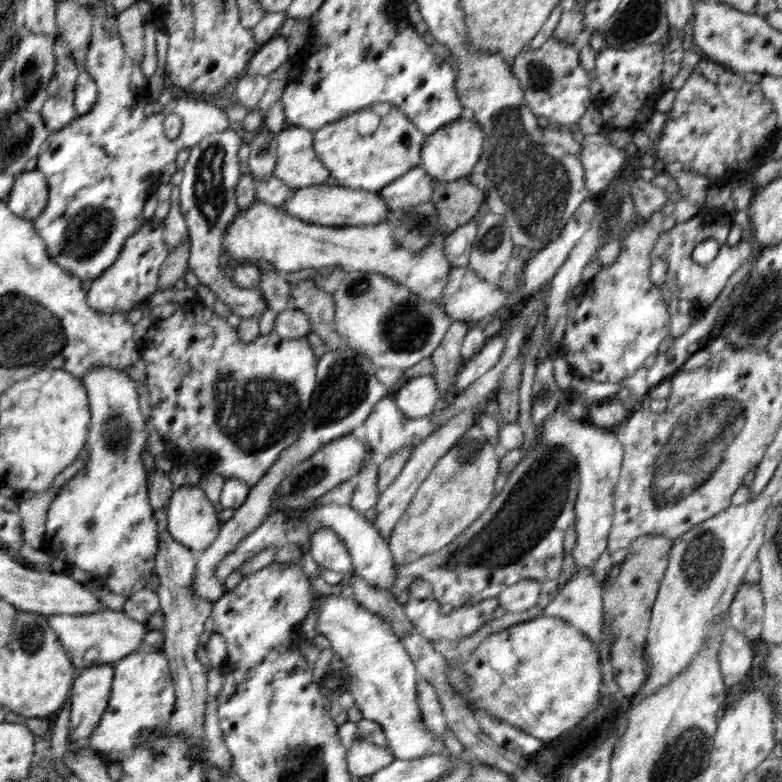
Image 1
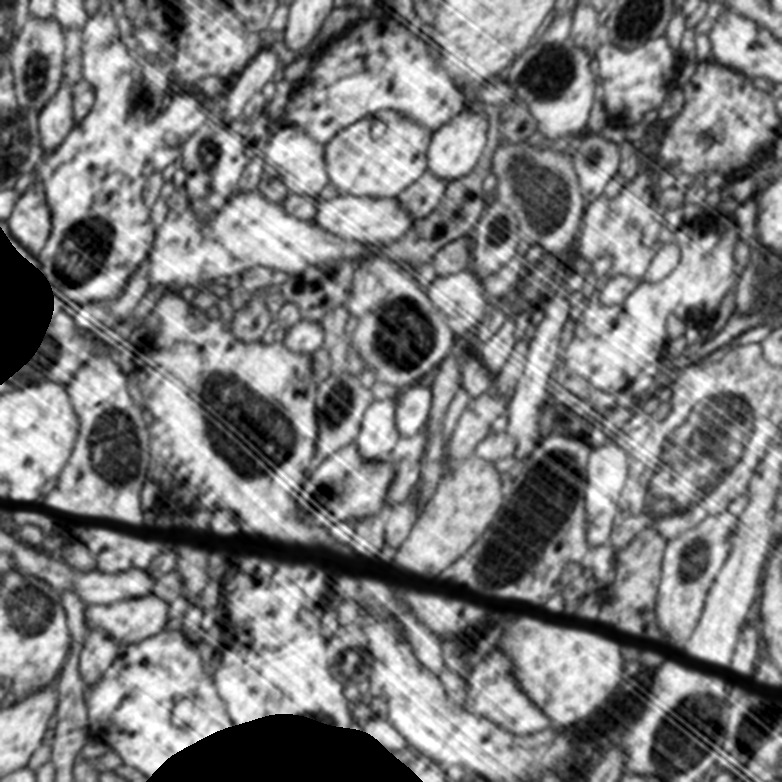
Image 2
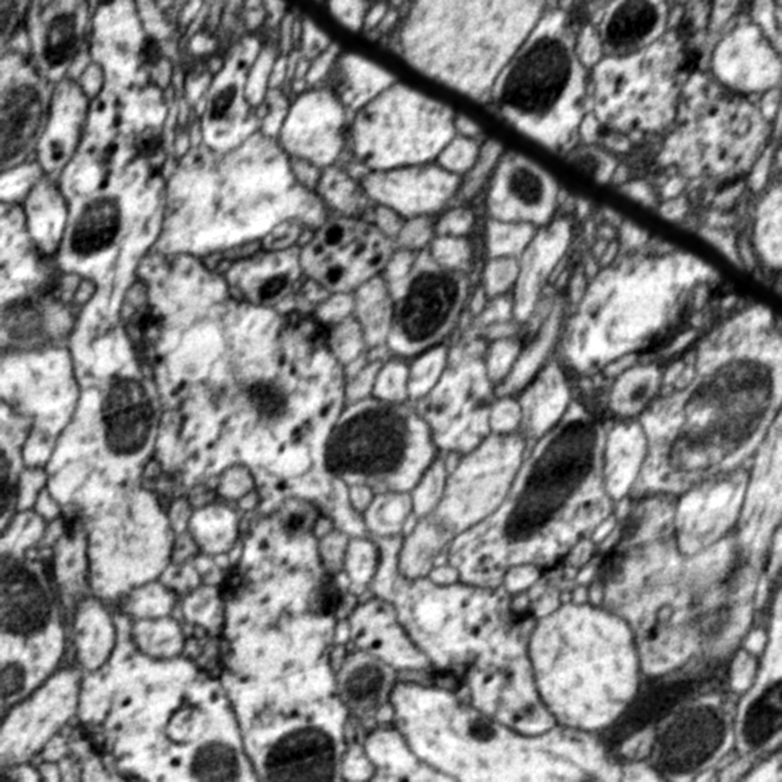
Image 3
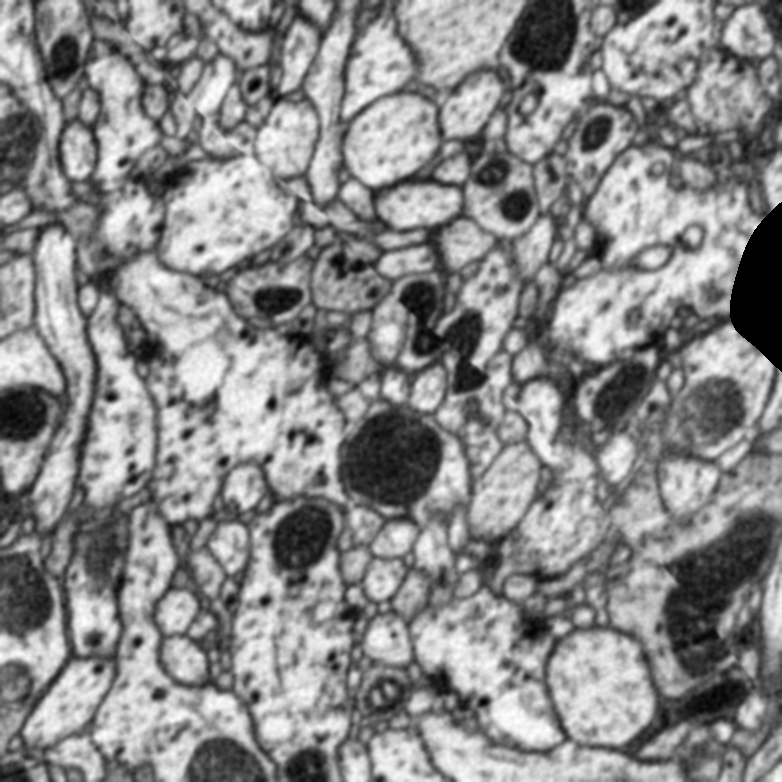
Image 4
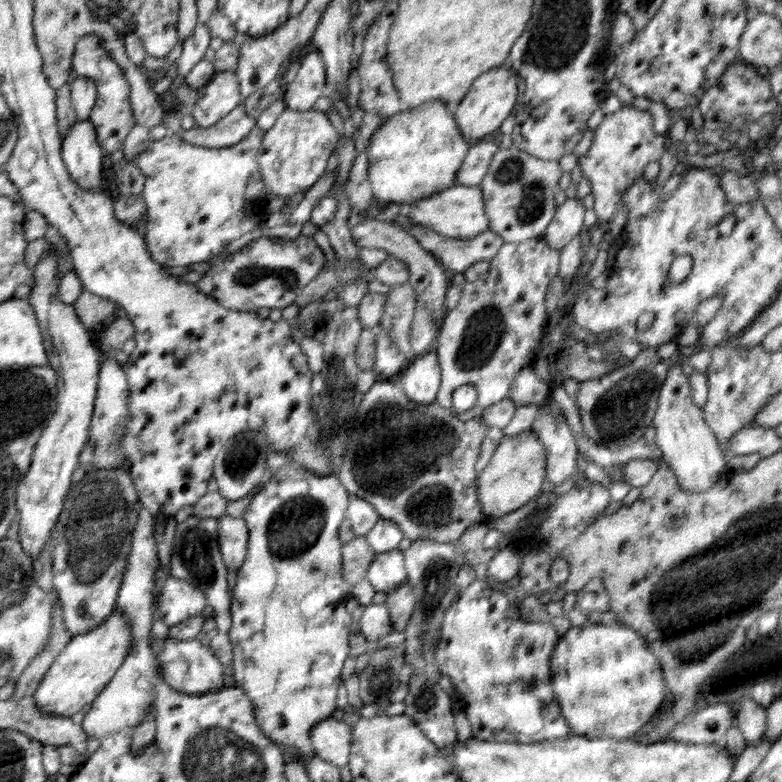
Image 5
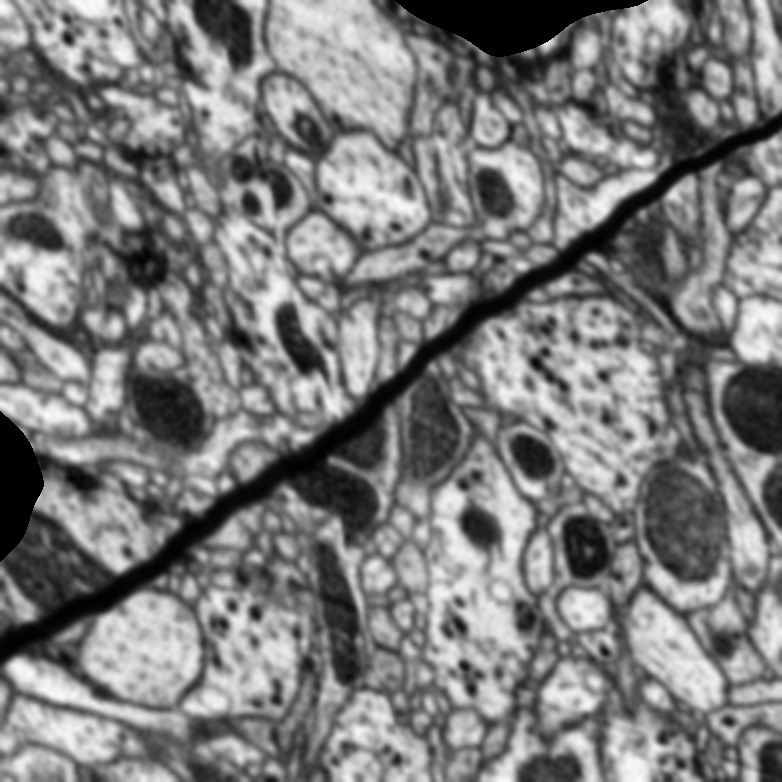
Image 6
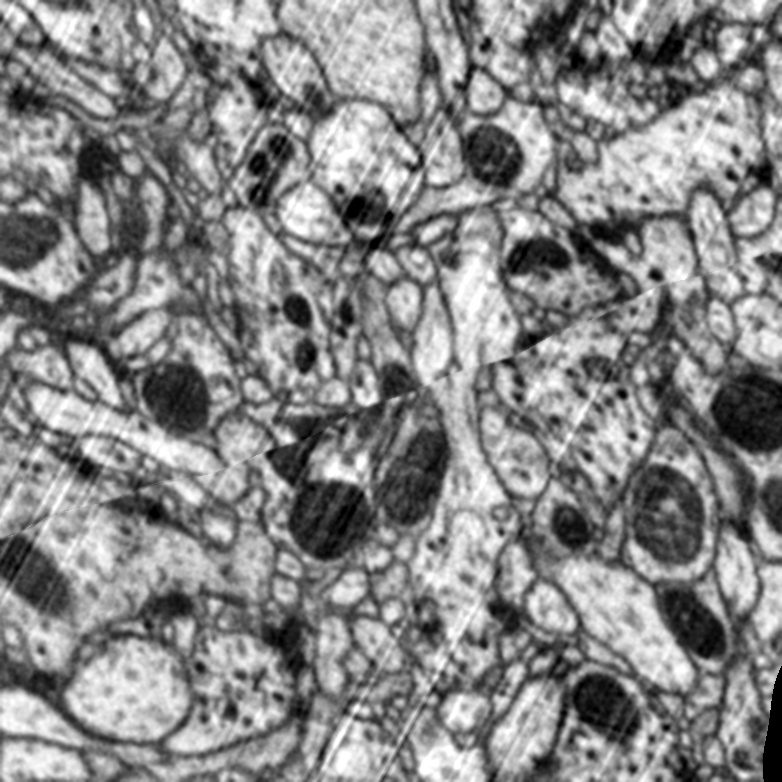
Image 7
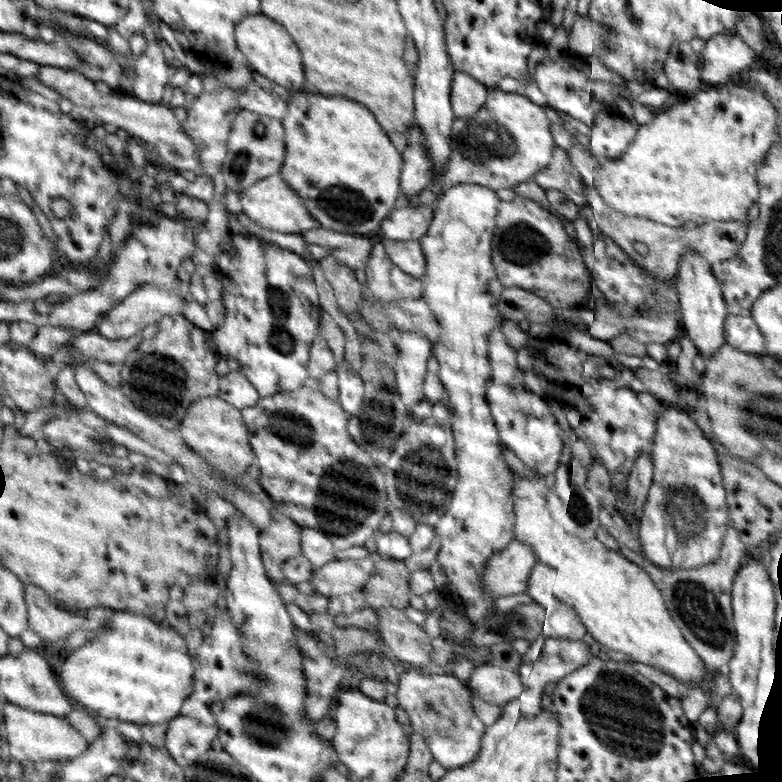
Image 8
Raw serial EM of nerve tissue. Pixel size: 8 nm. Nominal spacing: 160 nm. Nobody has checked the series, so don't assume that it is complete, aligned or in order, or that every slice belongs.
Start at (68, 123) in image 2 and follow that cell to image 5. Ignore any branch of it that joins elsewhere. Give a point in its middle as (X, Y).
(82, 157)

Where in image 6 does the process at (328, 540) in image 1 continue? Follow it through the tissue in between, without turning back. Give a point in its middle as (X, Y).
(376, 575)

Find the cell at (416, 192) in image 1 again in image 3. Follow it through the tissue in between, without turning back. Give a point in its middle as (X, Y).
(462, 154)

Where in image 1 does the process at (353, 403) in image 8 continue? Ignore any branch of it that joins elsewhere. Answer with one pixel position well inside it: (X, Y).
(418, 397)

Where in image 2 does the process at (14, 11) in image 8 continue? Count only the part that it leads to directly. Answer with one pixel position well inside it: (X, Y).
(738, 43)

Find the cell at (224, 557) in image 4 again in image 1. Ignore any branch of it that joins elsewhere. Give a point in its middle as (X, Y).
(193, 521)

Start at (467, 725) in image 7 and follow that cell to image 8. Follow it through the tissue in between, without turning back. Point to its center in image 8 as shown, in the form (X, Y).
(496, 686)

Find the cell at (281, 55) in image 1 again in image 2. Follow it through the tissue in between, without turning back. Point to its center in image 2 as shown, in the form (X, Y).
(260, 73)

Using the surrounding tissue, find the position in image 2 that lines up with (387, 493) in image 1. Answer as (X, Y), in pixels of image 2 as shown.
(379, 524)

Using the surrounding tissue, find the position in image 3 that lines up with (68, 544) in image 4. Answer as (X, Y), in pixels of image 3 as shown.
(61, 532)

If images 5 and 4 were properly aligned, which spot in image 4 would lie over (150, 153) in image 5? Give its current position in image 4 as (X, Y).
(159, 162)

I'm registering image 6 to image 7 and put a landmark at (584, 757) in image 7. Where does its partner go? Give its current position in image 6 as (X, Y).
(601, 760)

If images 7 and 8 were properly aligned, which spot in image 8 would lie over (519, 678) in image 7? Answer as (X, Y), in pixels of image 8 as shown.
(534, 685)

